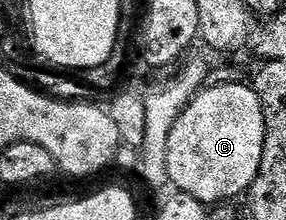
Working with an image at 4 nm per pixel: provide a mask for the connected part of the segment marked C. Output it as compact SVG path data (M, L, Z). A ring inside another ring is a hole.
M241 81L228 82L221 86L207 85L192 99L183 114L176 120L171 135L168 136L168 176L169 185L175 191L182 191L196 200L226 202L229 198L238 198L249 191L252 180L260 168L260 156L264 152L264 112L256 96L253 85L242 86Z

